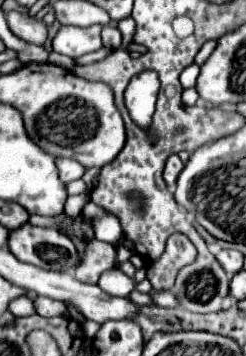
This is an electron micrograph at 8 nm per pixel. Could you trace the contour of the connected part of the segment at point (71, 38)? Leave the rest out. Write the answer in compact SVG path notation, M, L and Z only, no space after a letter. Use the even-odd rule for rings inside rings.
M90 25L88 29L62 27L52 41L52 49L68 57L80 57L92 51L98 51L102 47L100 29L102 29L100 25Z

